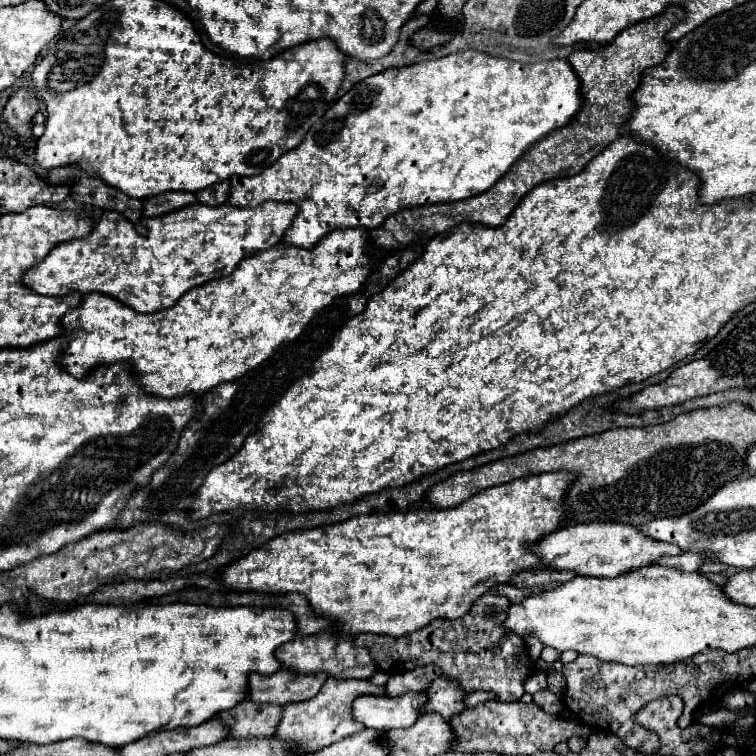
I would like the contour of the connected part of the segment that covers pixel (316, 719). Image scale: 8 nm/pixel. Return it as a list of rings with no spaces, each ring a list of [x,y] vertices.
[[[328,677],[316,697],[312,697],[304,703],[290,703],[284,707],[284,717],[278,725],[276,737],[286,739],[288,743],[296,745],[300,751],[314,753],[318,749],[324,749],[324,747],[364,729],[364,725],[354,721],[354,717],[352,717],[352,701],[356,697],[360,697],[360,695],[384,695],[384,693],[386,693],[386,687],[374,685],[370,681]]]

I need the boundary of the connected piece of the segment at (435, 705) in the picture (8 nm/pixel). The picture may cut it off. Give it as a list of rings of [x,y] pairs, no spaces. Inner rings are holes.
[[[438,677],[428,691],[428,705],[424,705],[424,713],[440,713],[444,719],[452,719],[466,709],[464,699],[466,693],[456,679]]]

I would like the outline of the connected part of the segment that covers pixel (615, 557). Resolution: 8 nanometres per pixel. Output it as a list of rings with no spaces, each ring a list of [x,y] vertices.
[[[584,523],[558,529],[548,535],[544,541],[532,545],[534,553],[550,567],[558,571],[576,571],[578,575],[592,577],[618,577],[628,571],[636,571],[656,563],[664,555],[680,555],[680,547],[656,541],[648,535],[642,535],[640,529],[628,523]]]

